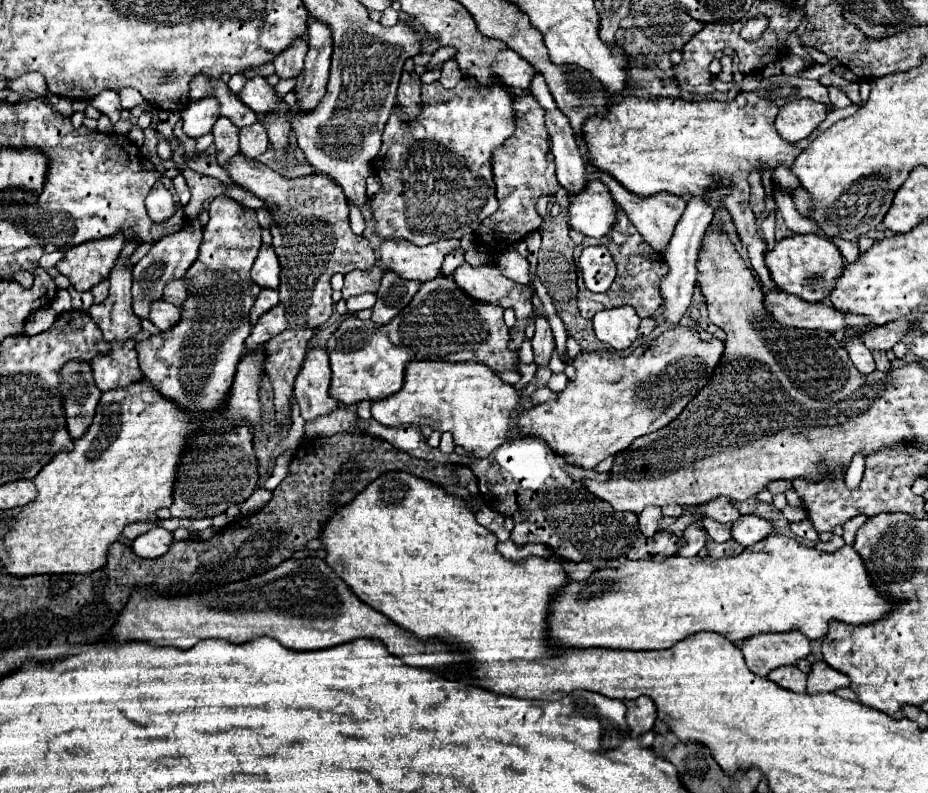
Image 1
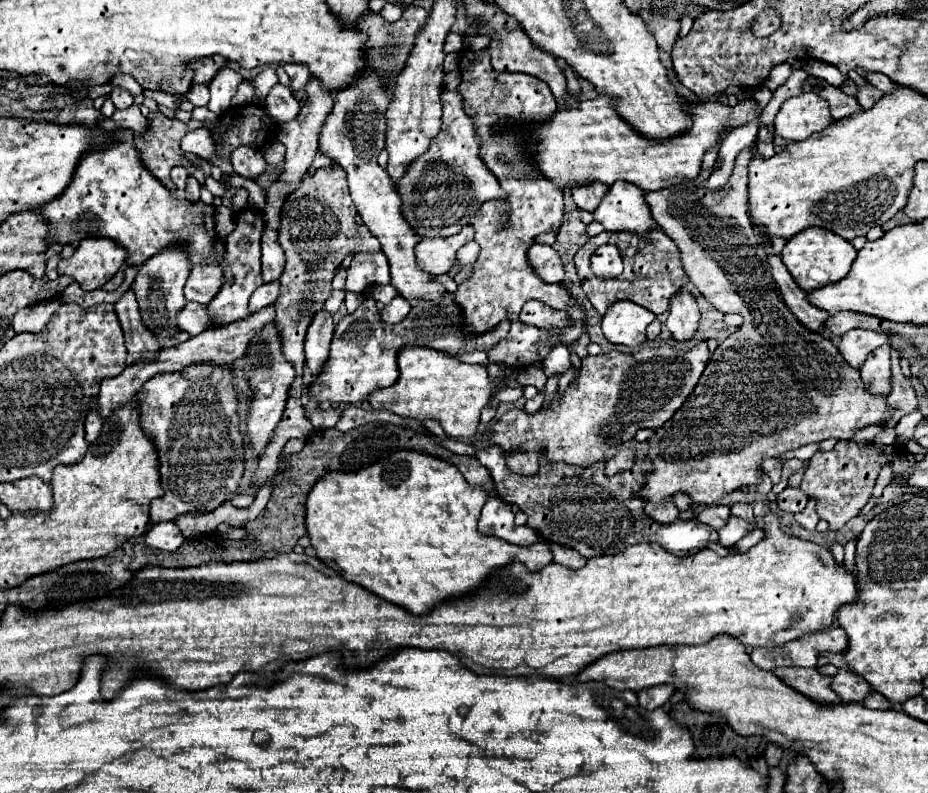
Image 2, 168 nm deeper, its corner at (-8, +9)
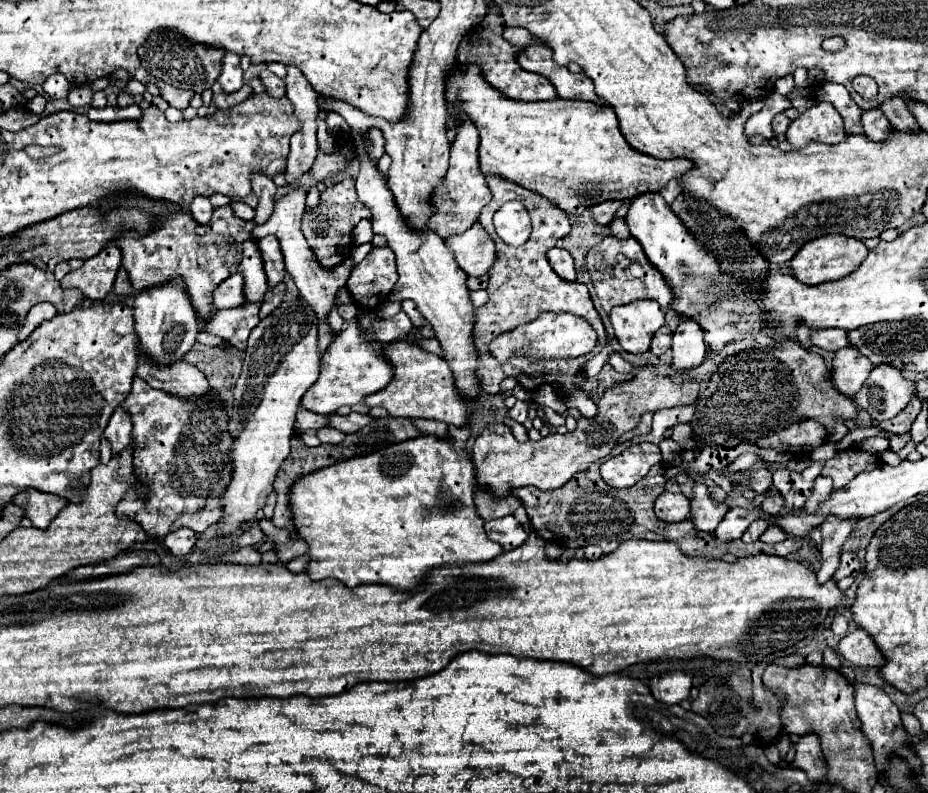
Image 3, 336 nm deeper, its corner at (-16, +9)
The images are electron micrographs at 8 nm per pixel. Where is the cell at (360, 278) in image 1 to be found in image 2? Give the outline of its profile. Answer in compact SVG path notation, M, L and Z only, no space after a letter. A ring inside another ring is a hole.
M382 251L378 253L356 253L352 265L348 267L346 277L346 291L352 293L368 293L372 285L388 285L390 283L390 269L388 259Z

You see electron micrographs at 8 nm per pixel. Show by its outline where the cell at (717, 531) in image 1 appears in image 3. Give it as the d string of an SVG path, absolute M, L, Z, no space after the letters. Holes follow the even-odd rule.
M702 483L694 487L690 507L692 507L690 515L696 529L708 531L708 533L712 533L718 527L718 523L724 519L724 515L728 513L728 507L724 503L718 503L708 497L708 487Z

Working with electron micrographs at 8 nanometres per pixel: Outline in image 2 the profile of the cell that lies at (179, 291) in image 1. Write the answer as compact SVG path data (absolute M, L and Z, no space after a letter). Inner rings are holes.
M214 263L194 267L184 287L186 299L196 301L200 305L208 305L216 297L216 291L220 291L220 283L222 283L222 269L216 267Z

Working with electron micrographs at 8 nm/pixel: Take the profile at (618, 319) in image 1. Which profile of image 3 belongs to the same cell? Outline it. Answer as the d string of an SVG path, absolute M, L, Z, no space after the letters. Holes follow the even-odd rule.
M632 301L610 311L616 339L628 353L650 349L652 335L664 325L664 311L656 301Z

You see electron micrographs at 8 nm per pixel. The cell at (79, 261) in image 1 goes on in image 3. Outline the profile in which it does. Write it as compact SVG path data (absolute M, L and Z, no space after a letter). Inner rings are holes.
M108 243L98 255L86 259L80 269L70 271L60 283L62 287L78 287L92 301L102 301L112 291L120 265L120 249L114 243Z

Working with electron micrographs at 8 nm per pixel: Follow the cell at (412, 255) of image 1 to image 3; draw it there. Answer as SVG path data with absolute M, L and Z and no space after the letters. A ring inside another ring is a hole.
M474 223L466 233L448 237L446 247L454 253L458 267L466 275L486 275L494 263L496 247L480 223Z

